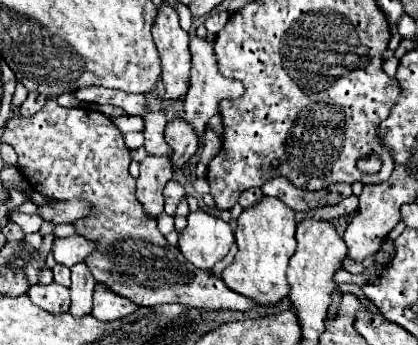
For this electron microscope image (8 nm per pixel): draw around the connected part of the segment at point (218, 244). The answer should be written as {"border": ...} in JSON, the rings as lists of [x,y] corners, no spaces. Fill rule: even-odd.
{"border":[[[198,209],[188,215],[188,225],[180,233],[178,247],[192,265],[210,271],[226,257],[234,241],[230,223]]]}

